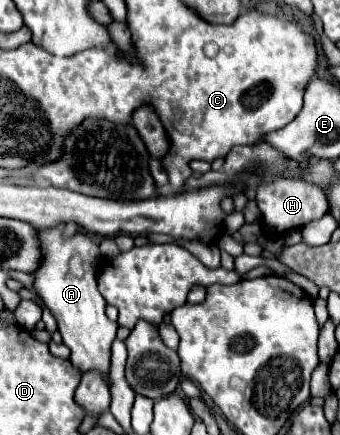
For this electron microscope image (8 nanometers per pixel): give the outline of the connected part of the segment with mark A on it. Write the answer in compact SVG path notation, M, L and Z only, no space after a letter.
M62 226L42 230L40 242L44 244L44 260L42 266L34 272L34 286L38 296L44 300L44 304L52 310L58 330L62 334L62 340L70 348L70 362L80 370L80 374L96 370L108 386L112 386L110 380L110 358L112 358L112 342L116 338L118 324L110 322L104 314L106 300L98 292L96 284L96 264L100 258L98 246L84 234L74 234L70 238L62 236Z

